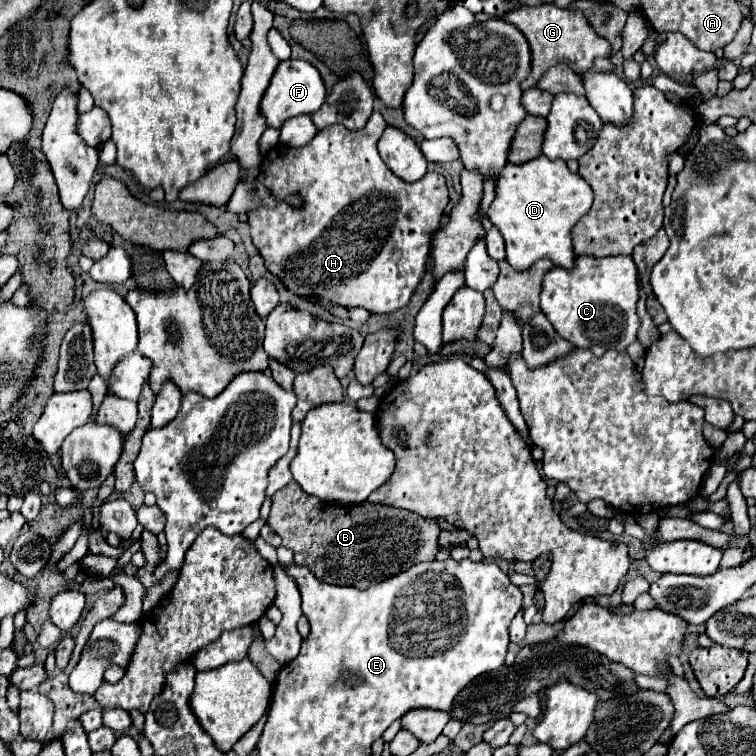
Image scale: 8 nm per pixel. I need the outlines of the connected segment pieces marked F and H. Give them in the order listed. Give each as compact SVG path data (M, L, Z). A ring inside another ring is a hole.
M286 59L276 67L276 73L260 101L260 113L266 119L266 127L280 129L286 119L302 115L302 113L316 113L322 103L326 101L326 87L316 67L302 59Z
M372 113L366 127L360 129L360 131L348 131L340 125L328 125L324 129L320 129L316 133L316 137L296 149L296 147L284 147L284 145L276 145L272 147L264 161L262 161L262 169L260 169L260 183L264 183L264 187L276 197L276 207L266 207L266 205L260 205L252 211L248 211L248 227L250 227L250 237L252 237L252 243L254 247L258 249L258 253L262 255L264 259L264 265L266 269L276 275L284 285L286 289L290 289L294 295L300 295L300 297L316 297L320 307L328 309L330 305L334 307L346 307L346 309L352 309L352 307L364 307L368 309L370 313L392 313L400 307L404 307L414 289L418 287L418 283L422 281L424 277L424 271L426 271L426 261L430 257L430 237L432 237L432 231L436 231L436 227L440 227L440 219L442 219L442 213L448 205L448 187L446 187L446 181L444 177L438 173L438 171L428 171L420 181L416 183L406 183L406 181L400 181L380 159L378 151L376 151L376 143L382 135L382 131L386 129L386 121L380 113ZM292 193L300 193L304 197L304 207L302 209L292 209L284 199Z

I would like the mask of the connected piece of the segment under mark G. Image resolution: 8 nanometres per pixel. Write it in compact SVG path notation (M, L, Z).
M544 3L540 7L512 9L504 15L504 21L512 23L518 31L522 31L530 45L532 69L528 79L520 83L522 89L536 87L540 75L544 75L544 71L548 71L548 67L554 67L556 63L568 63L576 73L582 73L592 69L592 61L596 57L610 57L608 55L610 43L606 39L600 39L600 35L592 31L582 11L568 11L568 9L556 7L554 3Z

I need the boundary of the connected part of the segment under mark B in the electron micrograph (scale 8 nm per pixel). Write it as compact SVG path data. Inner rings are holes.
M290 481L284 489L274 493L268 525L282 537L282 545L294 551L294 561L298 565L308 567L314 575L318 575L326 583L350 585L356 589L366 589L370 583L380 583L408 569L412 563L432 561L438 553L440 527L434 519L424 519L404 509L386 507L368 501L348 507L324 503L312 495L304 495L304 491L300 491L300 485L296 481Z

